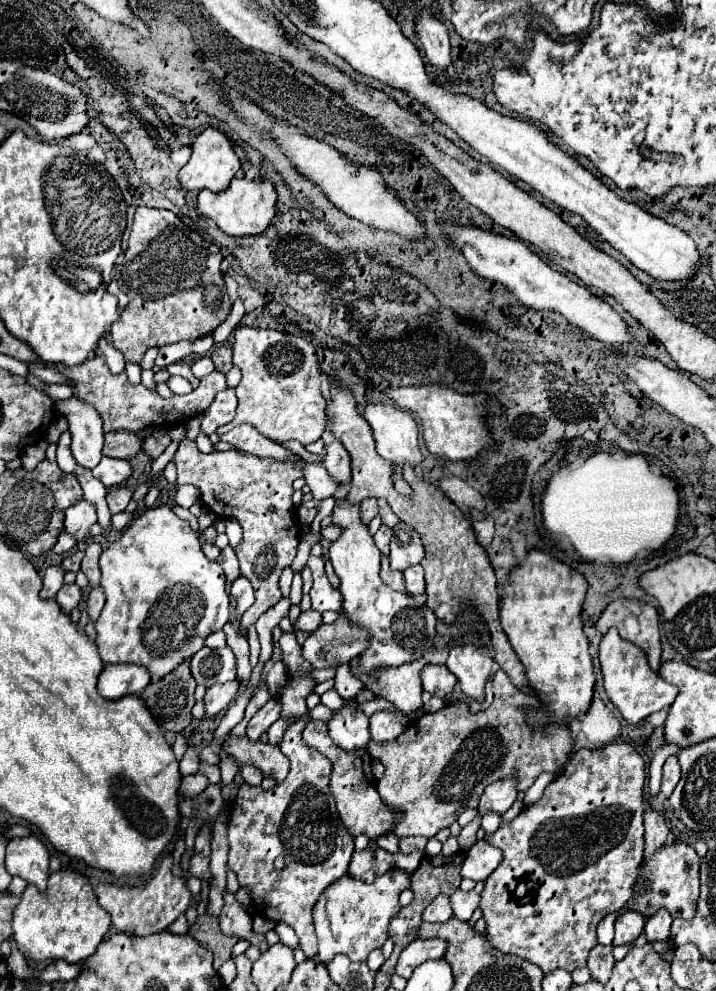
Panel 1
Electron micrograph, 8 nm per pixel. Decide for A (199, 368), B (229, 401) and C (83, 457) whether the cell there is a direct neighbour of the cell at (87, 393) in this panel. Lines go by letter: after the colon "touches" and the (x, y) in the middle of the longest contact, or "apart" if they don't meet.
A: touches (207, 375)
B: touches (213, 401)
C: touches (94, 409)

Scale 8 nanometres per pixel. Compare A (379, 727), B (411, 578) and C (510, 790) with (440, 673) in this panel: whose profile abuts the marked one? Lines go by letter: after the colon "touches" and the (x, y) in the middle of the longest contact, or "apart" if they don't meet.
A: apart
B: apart
C: apart

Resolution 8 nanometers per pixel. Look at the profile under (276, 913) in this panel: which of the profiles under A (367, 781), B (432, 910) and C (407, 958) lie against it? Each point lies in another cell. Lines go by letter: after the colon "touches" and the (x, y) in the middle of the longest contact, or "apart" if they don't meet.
A: touches (328, 779)
B: apart
C: apart

